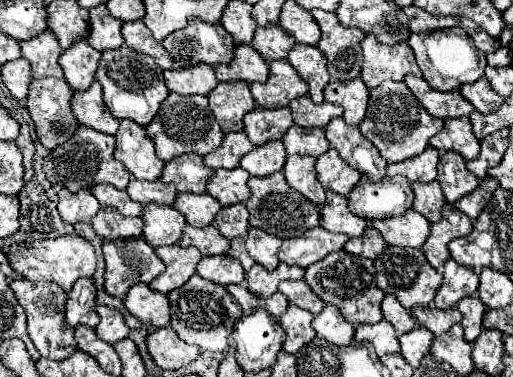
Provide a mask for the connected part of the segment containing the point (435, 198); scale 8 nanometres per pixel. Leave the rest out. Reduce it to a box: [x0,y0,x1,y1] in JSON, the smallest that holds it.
[412,182,446,222]

